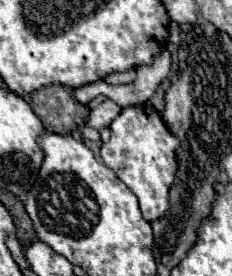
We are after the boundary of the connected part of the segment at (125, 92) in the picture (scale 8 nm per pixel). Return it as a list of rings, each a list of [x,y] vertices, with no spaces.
[[[163,48],[163,52],[155,58],[153,64],[137,68],[137,80],[133,84],[111,86],[105,80],[99,80],[99,82],[77,88],[75,98],[81,104],[87,104],[89,100],[93,100],[93,98],[97,98],[101,94],[105,98],[111,98],[121,108],[135,106],[135,104],[145,104],[153,96],[157,86],[167,78],[169,70],[171,70],[171,56]]]

